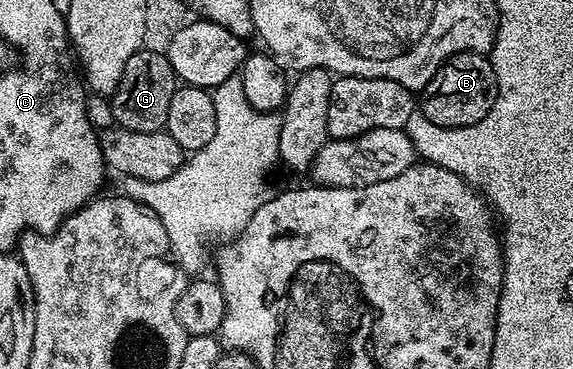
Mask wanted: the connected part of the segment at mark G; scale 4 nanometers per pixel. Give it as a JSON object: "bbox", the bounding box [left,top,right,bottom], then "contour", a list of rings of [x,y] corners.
{"bbox":[111,48,179,132],"contour":[[[142,48],[127,60],[127,68],[123,68],[123,80],[119,80],[119,88],[111,95],[113,102],[113,118],[118,127],[131,132],[155,132],[156,130],[165,130],[167,124],[167,112],[171,108],[171,96],[175,96],[179,85],[177,74],[171,68],[169,57],[160,49],[149,50]]]}

